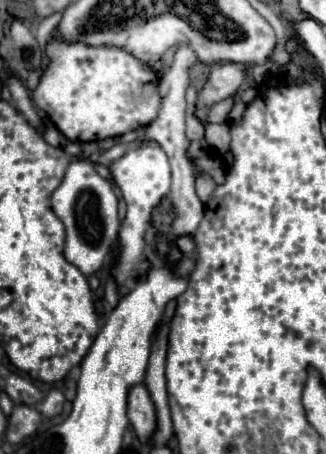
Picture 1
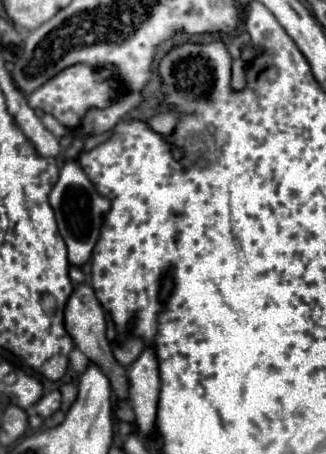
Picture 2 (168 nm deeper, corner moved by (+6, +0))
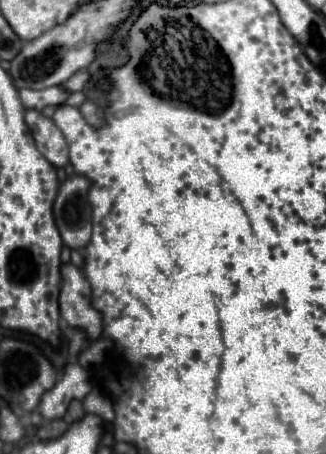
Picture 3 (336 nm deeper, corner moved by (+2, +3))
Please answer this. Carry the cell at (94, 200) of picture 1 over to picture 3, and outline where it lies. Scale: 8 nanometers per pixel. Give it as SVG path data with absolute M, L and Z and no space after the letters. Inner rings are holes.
M81 175L69 177L55 199L53 215L61 239L71 249L81 249L91 237L91 205L87 201L89 181Z

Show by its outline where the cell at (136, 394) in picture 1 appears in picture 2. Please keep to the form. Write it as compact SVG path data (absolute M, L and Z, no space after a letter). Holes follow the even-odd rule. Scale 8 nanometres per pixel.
M79 284L75 286L69 302L67 302L67 308L65 308L65 328L67 332L71 334L75 346L91 360L95 362L105 374L107 378L111 380L111 386L113 386L113 394L117 400L127 400L127 394L129 394L129 378L127 378L127 368L123 364L119 364L113 356L113 350L111 350L111 344L107 342L105 338L105 312L103 312L103 306L99 304L93 288L89 284Z

